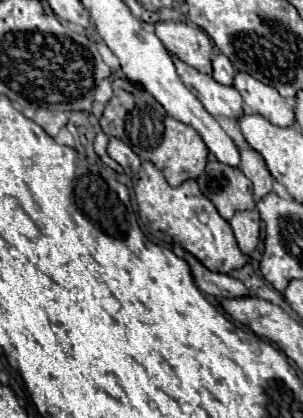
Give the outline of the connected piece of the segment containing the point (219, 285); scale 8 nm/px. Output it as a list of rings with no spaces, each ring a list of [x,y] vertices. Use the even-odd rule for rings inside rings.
[[[184,253],[184,259],[188,261],[190,269],[192,269],[192,277],[194,283],[200,291],[214,295],[214,297],[242,297],[248,293],[248,289],[234,277],[224,275],[224,273],[214,273],[210,269],[206,269],[196,257],[192,257],[190,253]]]

